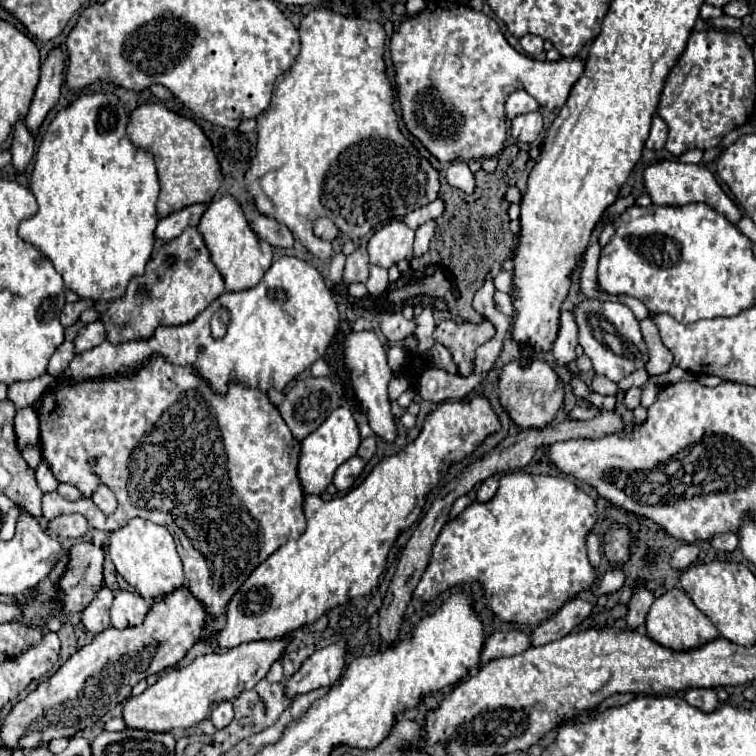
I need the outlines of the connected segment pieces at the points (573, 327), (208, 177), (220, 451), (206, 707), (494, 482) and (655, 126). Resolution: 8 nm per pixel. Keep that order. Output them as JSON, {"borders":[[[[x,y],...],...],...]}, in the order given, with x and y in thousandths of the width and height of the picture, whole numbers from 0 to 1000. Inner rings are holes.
{"borders":[[[[743,411],[738,446],[730,456],[730,467],[733,467],[735,480],[743,483],[743,480],[754,480],[757,475],[762,475],[762,459],[765,459],[762,419],[757,411]]],[[[190,136],[172,152],[169,184],[204,205],[212,237],[212,258],[206,269],[209,287],[220,287],[257,269],[275,271],[280,266],[294,242],[294,226],[278,184],[257,157],[243,155],[214,136]]],[[[206,467],[175,496],[148,496],[148,499],[138,499],[138,501],[114,501],[114,504],[101,504],[101,507],[74,507],[71,512],[66,512],[56,522],[53,538],[48,544],[50,544],[50,554],[53,554],[53,586],[56,586],[53,599],[56,599],[56,607],[66,618],[69,628],[74,631],[74,636],[93,639],[108,652],[108,660],[103,660],[103,663],[85,663],[77,652],[63,652],[58,657],[58,668],[56,668],[58,684],[71,687],[77,681],[106,679],[119,689],[119,694],[124,700],[140,702],[140,705],[164,697],[175,684],[188,684],[188,687],[196,687],[196,689],[204,689],[204,692],[214,694],[214,697],[220,697],[230,708],[230,713],[235,718],[233,724],[235,724],[235,734],[238,734],[241,747],[243,747],[246,776],[259,787],[259,792],[265,792],[270,798],[275,813],[288,816],[286,827],[291,827],[296,821],[302,795],[315,782],[315,776],[328,766],[328,761],[349,739],[354,739],[354,734],[360,734],[365,726],[370,726],[381,713],[394,713],[402,705],[402,697],[405,697],[405,684],[402,684],[402,673],[399,673],[402,652],[399,652],[399,644],[397,644],[397,636],[394,636],[394,626],[392,626],[394,602],[397,602],[397,586],[386,578],[384,567],[378,565],[376,554],[368,546],[368,538],[341,512],[304,507],[302,517],[296,522],[288,522],[275,509],[275,504],[270,504],[265,499],[259,485],[225,480],[217,470]],[[132,642],[140,642],[156,660],[156,673],[143,684],[135,681],[135,676],[122,663],[124,649]]],[[[376,843],[360,848],[333,848],[320,851],[299,864],[267,866],[241,885],[228,885],[212,893],[212,898],[198,906],[188,919],[169,925],[161,948],[175,964],[193,964],[209,970],[257,962],[265,954],[275,951],[286,933],[315,922],[320,914],[333,911],[344,898],[349,898],[360,877],[376,869],[381,851],[384,848]]],[[[646,631],[646,634],[635,642],[635,647],[632,647],[632,663],[635,663],[635,665],[648,663],[648,660],[656,655],[656,649],[659,649],[659,634],[656,634],[656,631]]],[[[868,152],[862,157],[862,168],[860,168],[860,179],[857,179],[857,187],[854,187],[854,194],[862,197],[862,200],[873,200],[881,189],[881,179],[884,179],[884,168],[881,163]]]]}

